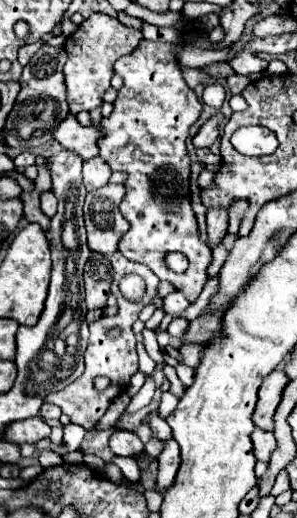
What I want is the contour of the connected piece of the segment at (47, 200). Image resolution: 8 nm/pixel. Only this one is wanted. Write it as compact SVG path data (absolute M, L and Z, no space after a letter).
M50 190L44 192L44 194L40 196L40 206L42 206L42 212L44 212L44 214L54 216L54 212L56 212L56 204L58 204L58 200L56 200L56 196L54 196Z

